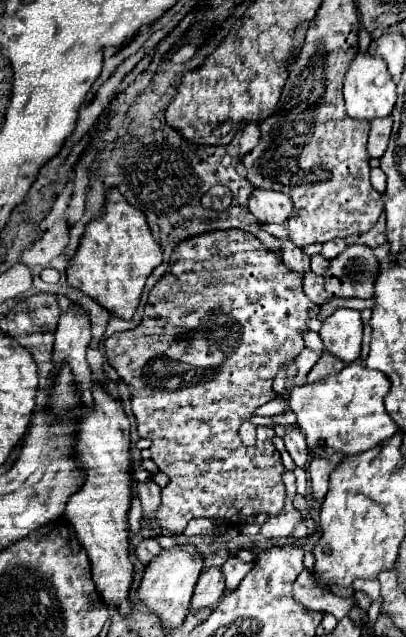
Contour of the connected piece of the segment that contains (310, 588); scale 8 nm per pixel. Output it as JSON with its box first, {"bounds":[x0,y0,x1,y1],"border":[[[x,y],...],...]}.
{"bounds":[294,570,356,620],"border":[[[304,570],[294,582],[294,598],[308,610],[334,614],[338,620],[342,620],[342,616],[346,616],[356,606],[354,598],[340,598],[328,588],[320,586],[320,582],[316,582],[308,570]]]}

